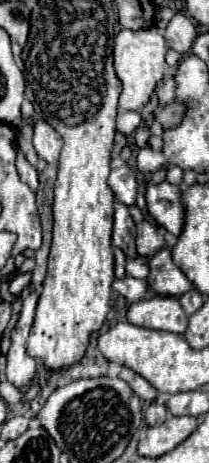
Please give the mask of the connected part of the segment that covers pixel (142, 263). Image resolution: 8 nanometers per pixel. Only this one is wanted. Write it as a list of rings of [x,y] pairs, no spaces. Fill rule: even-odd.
[[[131,258],[127,260],[127,274],[133,278],[147,278],[149,274],[149,266],[147,266],[147,258]]]

